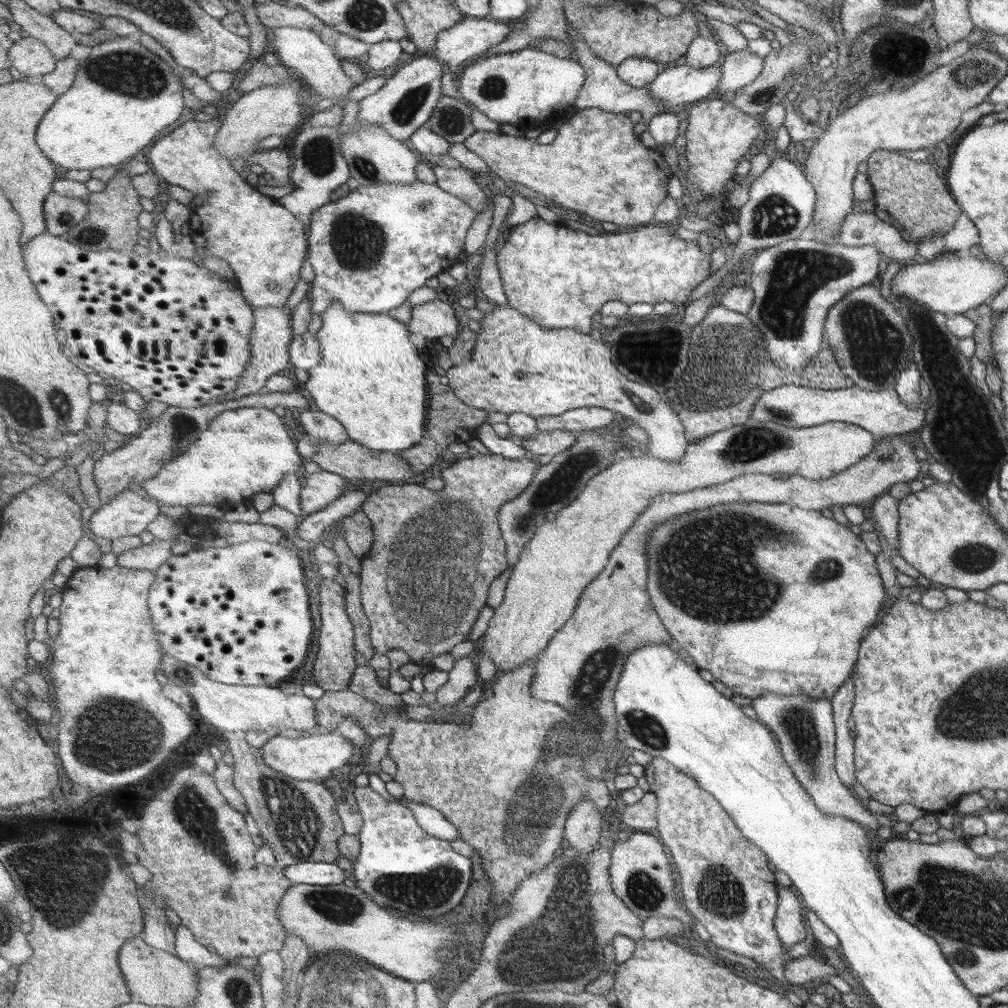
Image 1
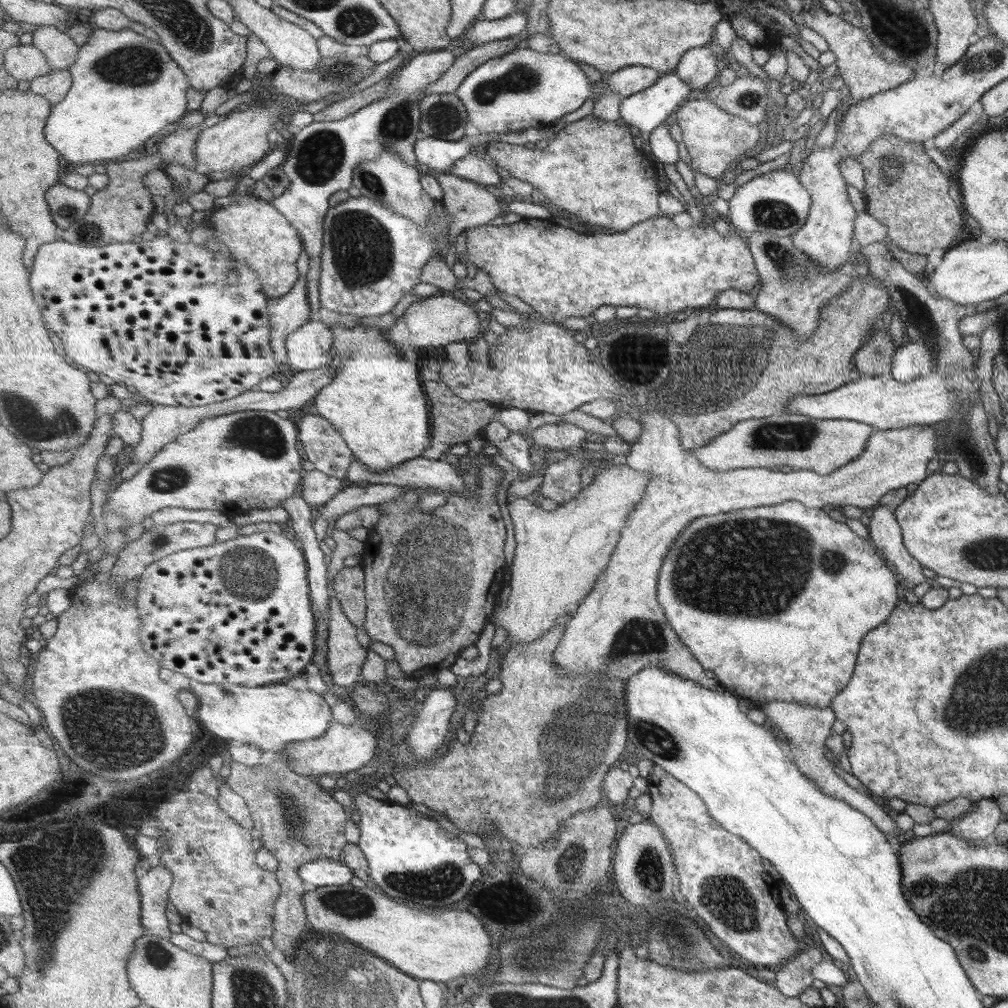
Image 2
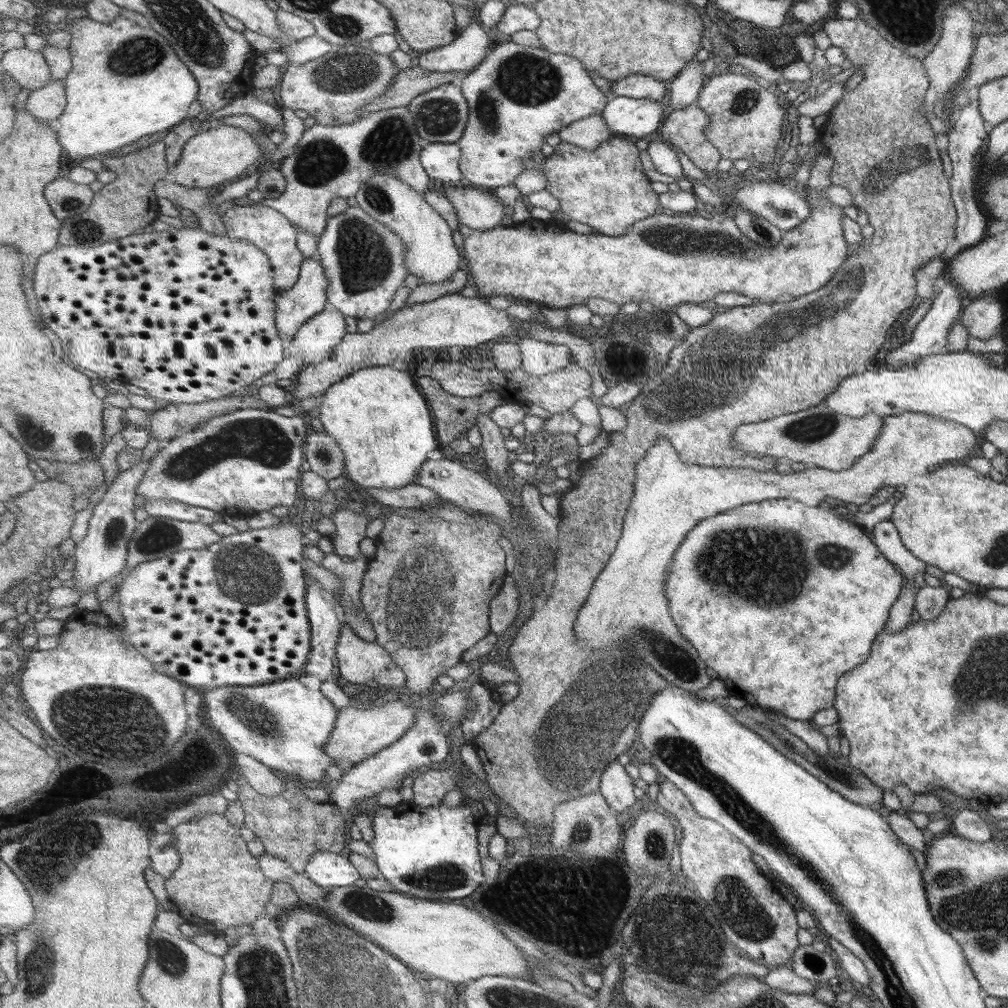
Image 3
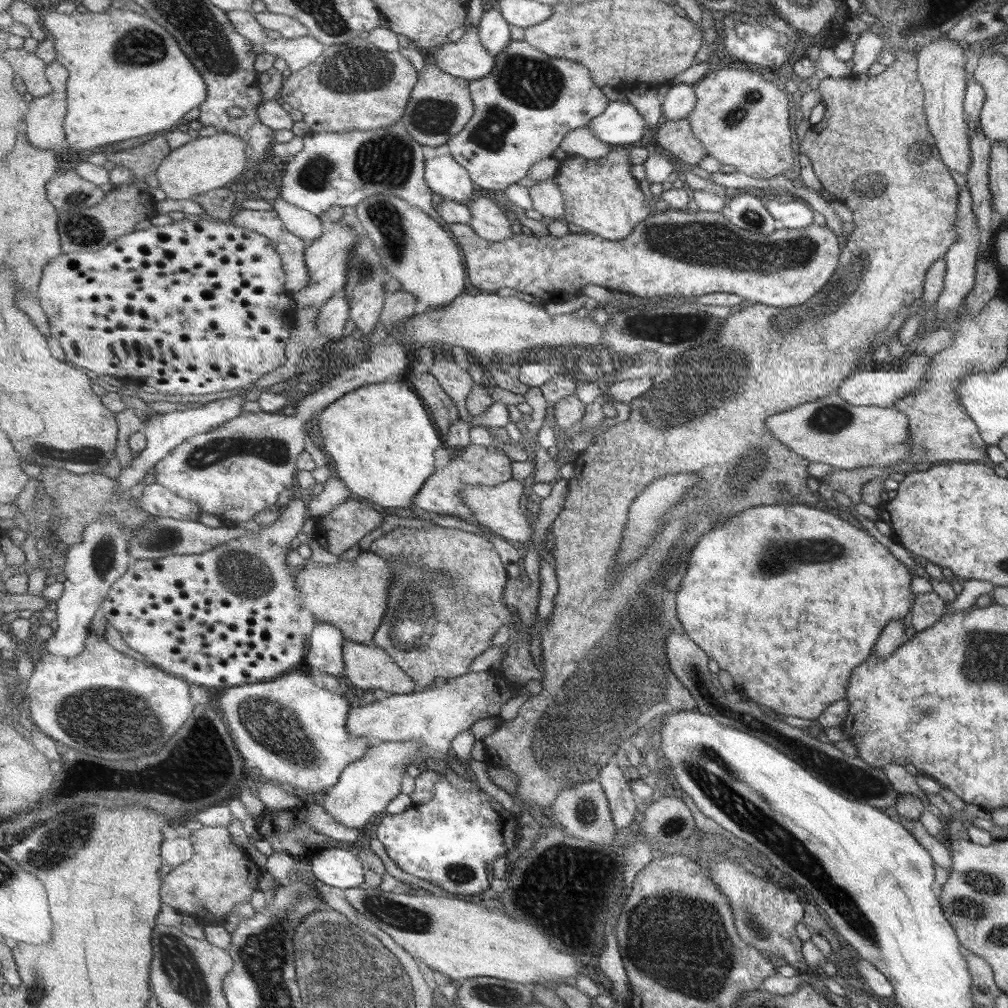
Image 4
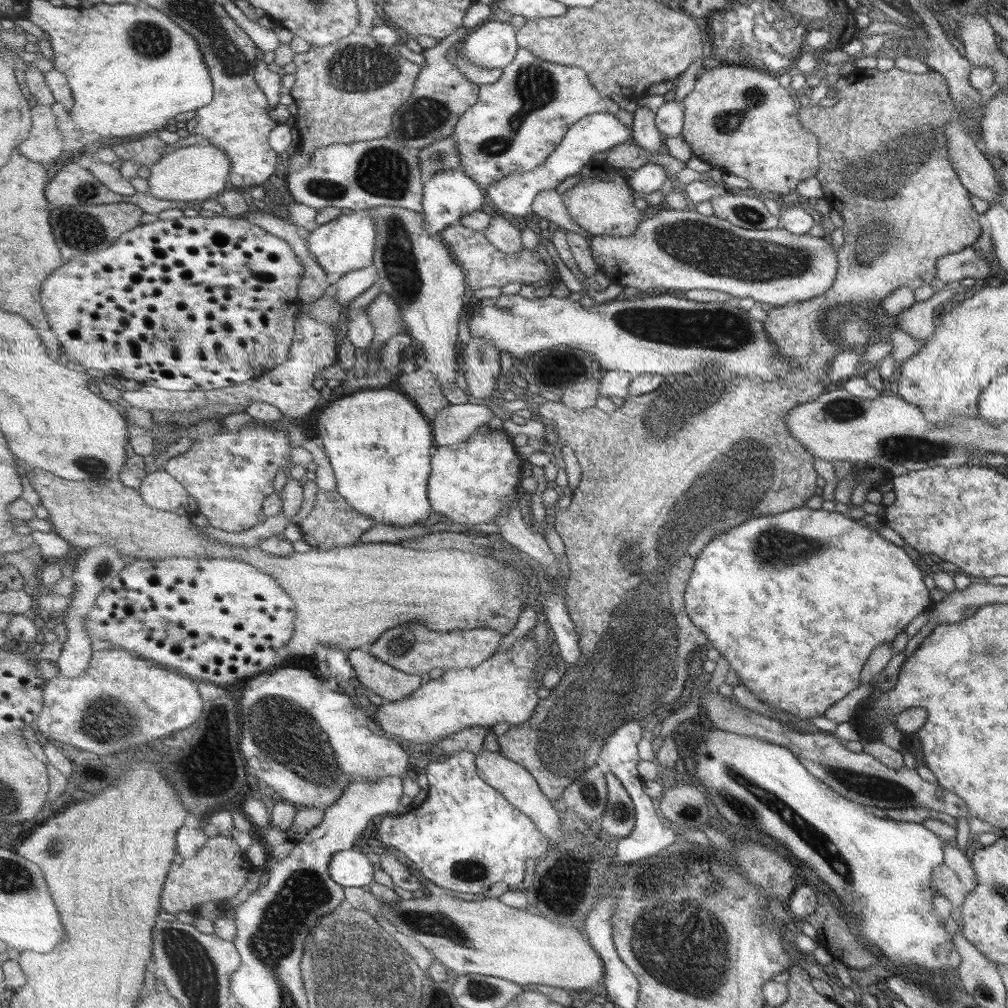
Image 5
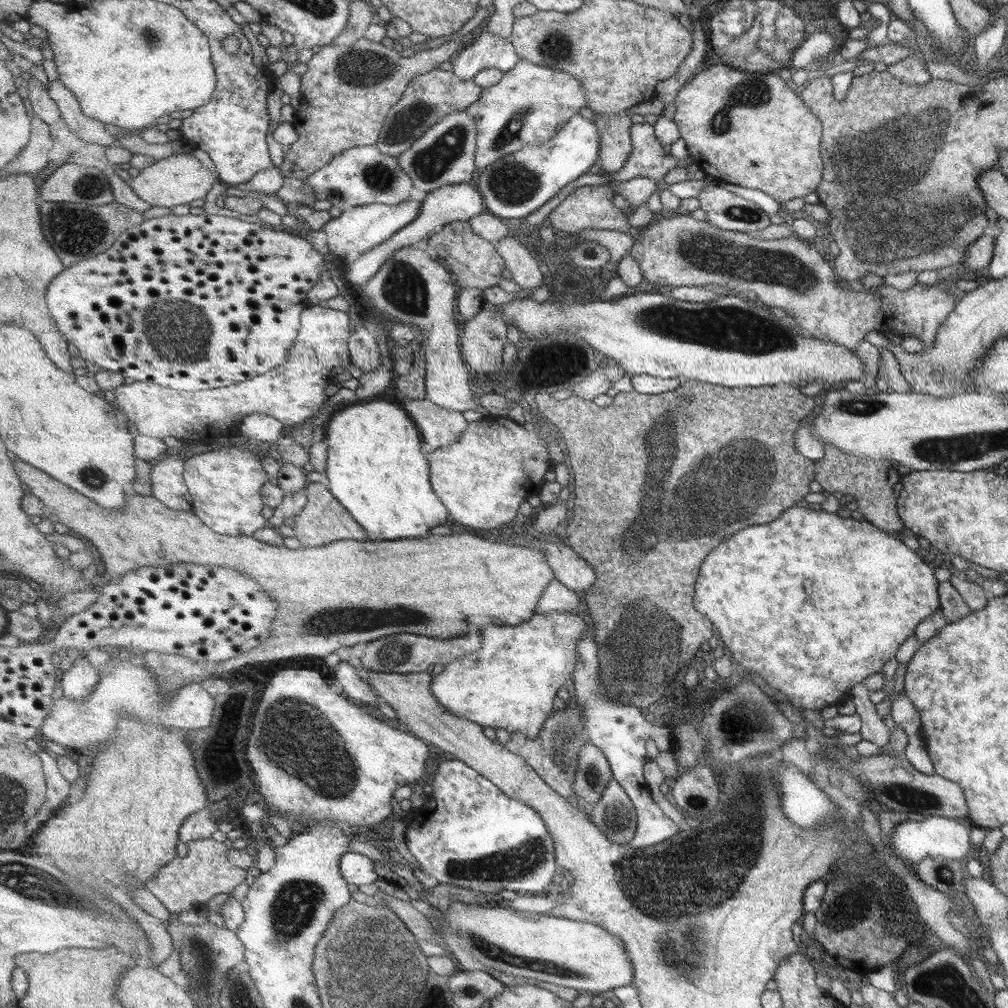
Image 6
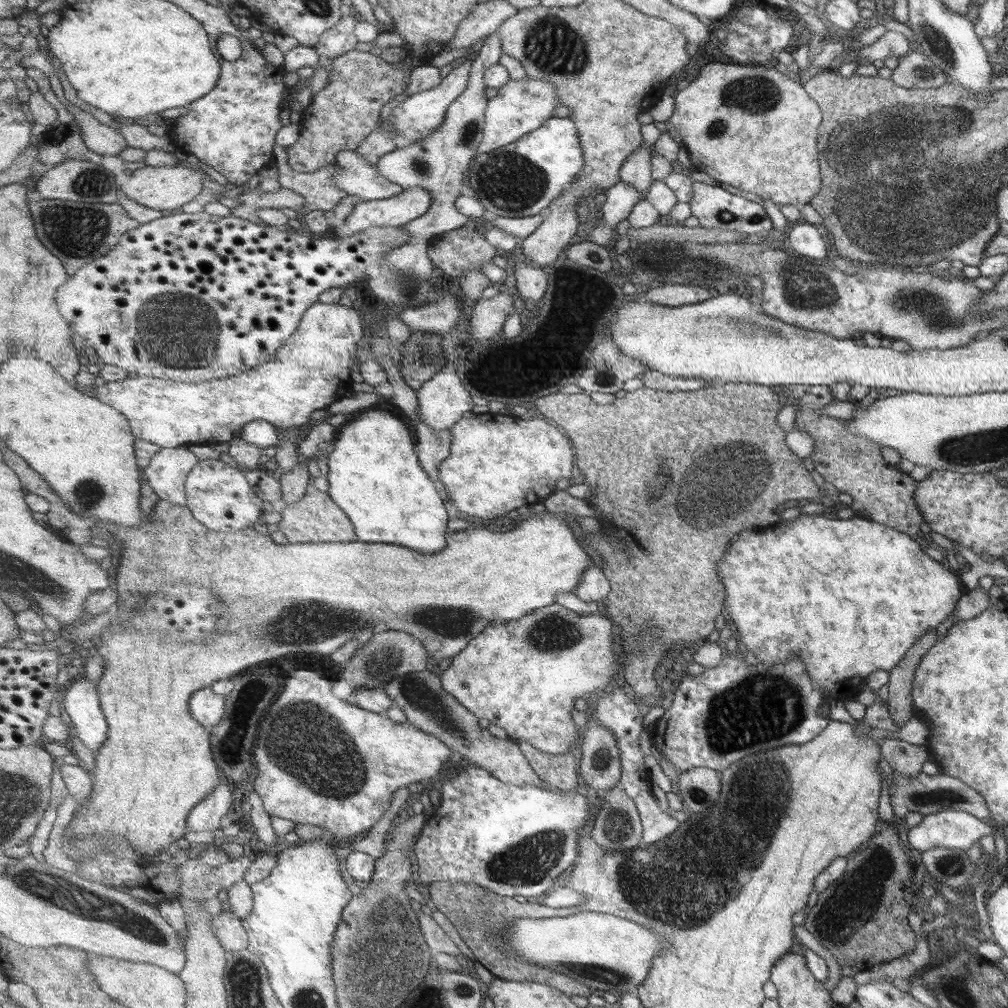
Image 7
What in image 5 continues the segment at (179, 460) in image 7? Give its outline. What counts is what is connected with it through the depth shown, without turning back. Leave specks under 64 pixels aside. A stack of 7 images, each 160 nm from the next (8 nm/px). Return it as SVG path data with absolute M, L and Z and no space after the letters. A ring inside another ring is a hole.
M165 468L149 472L139 493L151 508L192 517L199 513L198 501Z

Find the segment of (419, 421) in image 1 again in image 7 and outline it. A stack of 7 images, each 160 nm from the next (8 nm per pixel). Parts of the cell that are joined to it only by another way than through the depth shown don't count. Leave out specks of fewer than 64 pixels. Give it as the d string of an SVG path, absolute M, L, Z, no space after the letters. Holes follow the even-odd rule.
M369 410L356 419L342 424L334 450L329 454L329 489L331 499L350 516L361 541L398 544L428 555L441 552L447 546L447 526L452 512L443 501L439 486L423 468L417 451L417 438L412 423L385 410Z

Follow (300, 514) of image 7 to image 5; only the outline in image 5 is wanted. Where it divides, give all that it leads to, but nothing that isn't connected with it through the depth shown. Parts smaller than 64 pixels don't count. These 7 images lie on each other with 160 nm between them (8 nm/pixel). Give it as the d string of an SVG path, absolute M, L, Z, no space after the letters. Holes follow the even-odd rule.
M322 490L316 494L316 504L312 511L302 520L299 528L304 540L315 549L331 550L337 546L355 546L359 538L375 526L376 520L353 509L338 490Z

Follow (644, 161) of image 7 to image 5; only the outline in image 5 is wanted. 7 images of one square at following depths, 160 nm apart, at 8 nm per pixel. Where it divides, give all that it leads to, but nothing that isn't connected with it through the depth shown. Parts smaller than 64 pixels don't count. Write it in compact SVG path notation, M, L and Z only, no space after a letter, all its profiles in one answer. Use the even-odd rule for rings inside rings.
M637 106L633 112L633 141L635 144L647 149L651 154L657 154L663 146L664 134L657 126L657 113L651 108Z

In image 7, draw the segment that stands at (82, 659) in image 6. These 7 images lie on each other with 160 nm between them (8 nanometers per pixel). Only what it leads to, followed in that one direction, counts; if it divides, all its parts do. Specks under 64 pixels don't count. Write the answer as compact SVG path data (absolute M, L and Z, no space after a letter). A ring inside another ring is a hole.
M79 679L68 685L68 691L65 695L62 710L67 712L71 722L74 725L75 735L84 746L97 752L102 748L103 743L109 738L109 723L107 718L103 716L101 710L101 702L99 702L99 690L97 684L88 679Z

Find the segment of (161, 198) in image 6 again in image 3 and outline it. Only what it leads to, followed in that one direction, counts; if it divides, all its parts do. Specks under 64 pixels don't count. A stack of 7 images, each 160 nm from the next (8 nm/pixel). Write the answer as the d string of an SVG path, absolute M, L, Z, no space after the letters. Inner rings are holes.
M219 124L206 131L195 131L185 145L182 159L173 166L175 169L175 182L191 188L202 188L217 191L223 187L223 182L239 179L245 174L245 168L257 164L264 149L255 138L243 128Z

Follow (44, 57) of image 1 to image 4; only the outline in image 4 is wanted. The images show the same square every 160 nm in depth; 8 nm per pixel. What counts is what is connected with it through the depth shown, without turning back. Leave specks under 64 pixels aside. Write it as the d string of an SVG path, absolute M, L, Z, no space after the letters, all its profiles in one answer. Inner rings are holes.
M21 48L6 50L1 55L10 61L14 72L25 81L28 92L33 97L42 97L54 91L54 86L47 78L48 64L36 52Z

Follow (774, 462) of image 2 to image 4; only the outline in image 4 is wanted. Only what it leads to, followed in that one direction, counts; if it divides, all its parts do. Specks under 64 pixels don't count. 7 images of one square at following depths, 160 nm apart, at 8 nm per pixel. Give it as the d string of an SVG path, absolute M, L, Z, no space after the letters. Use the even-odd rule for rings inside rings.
M825 396L778 412L765 420L770 435L811 462L822 462L835 470L868 466L891 466L910 454L909 420L897 408L847 404L842 397Z

